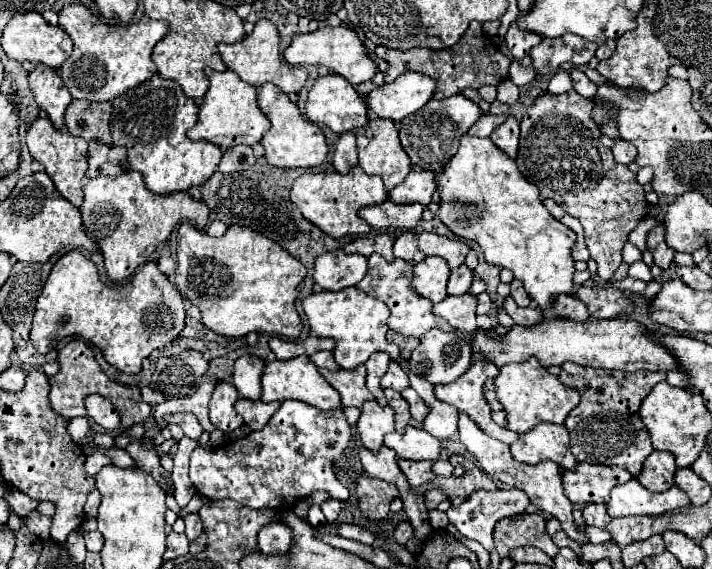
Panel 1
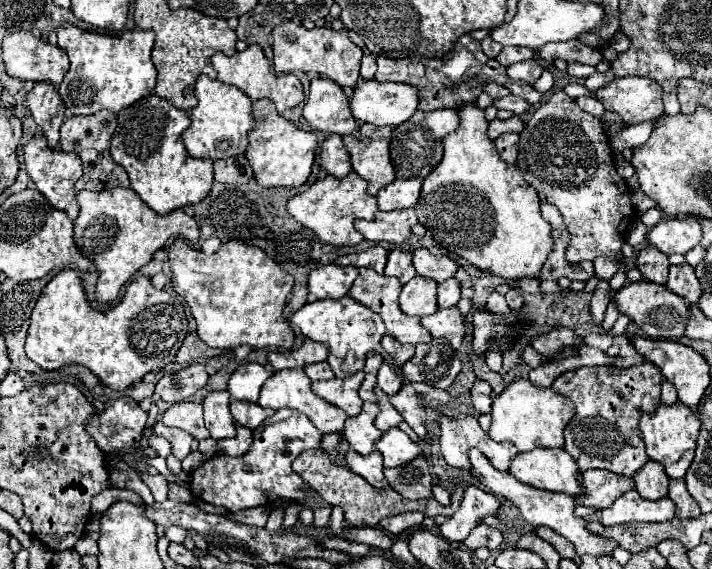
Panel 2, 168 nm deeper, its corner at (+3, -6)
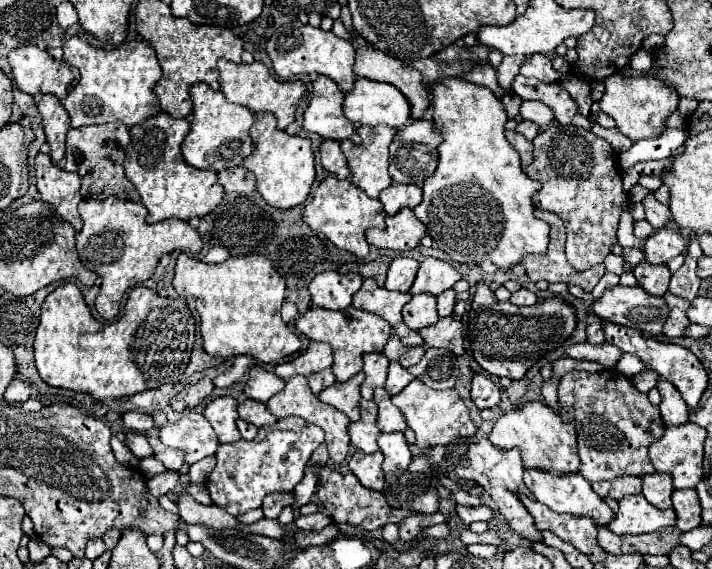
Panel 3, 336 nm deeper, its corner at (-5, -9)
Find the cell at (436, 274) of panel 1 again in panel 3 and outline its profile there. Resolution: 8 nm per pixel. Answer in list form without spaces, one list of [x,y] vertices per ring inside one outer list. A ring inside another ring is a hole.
[[[427,293],[411,297],[411,301],[403,307],[403,321],[413,331],[435,325],[439,321],[435,313],[435,297],[427,297]]]

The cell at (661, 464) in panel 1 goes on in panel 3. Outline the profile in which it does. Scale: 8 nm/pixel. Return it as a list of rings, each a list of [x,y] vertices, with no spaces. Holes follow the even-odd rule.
[[[667,473],[643,475],[643,495],[657,509],[671,509],[671,477]]]

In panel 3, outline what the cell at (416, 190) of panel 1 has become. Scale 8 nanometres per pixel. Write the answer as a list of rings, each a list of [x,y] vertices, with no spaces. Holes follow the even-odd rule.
[[[391,185],[385,191],[381,191],[379,201],[383,203],[383,209],[387,215],[399,213],[403,207],[415,207],[421,201],[421,189],[417,185]]]

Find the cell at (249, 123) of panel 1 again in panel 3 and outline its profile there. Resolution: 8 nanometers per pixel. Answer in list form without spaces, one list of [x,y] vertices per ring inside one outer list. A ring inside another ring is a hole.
[[[207,83],[191,85],[189,95],[193,101],[191,129],[185,141],[181,143],[181,153],[185,163],[197,169],[213,169],[213,171],[239,167],[253,151],[249,129],[255,121],[255,115],[249,109],[231,105],[229,101],[225,101],[221,91],[213,91]]]

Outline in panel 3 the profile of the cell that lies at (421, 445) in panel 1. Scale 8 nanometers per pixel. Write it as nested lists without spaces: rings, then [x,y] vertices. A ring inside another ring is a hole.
[[[381,433],[377,439],[377,445],[381,453],[385,455],[383,465],[381,465],[383,473],[391,473],[411,463],[411,451],[403,433]]]

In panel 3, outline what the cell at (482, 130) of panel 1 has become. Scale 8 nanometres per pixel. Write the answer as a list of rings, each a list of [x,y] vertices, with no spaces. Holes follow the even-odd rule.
[[[521,121],[521,123],[517,125],[517,129],[515,129],[515,131],[519,131],[521,135],[525,135],[529,141],[533,141],[533,139],[539,135],[541,127],[539,127],[537,123],[533,123],[533,121]]]

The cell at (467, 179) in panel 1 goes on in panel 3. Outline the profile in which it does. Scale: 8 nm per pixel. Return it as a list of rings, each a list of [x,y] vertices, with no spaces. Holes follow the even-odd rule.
[[[443,77],[429,87],[429,93],[433,95],[433,123],[443,135],[443,141],[437,149],[439,165],[433,177],[423,183],[423,201],[413,209],[417,219],[427,225],[427,235],[457,263],[481,265],[489,259],[503,271],[521,263],[527,253],[547,253],[549,225],[533,217],[535,207],[531,201],[539,185],[523,173],[519,153],[505,139],[505,123],[509,117],[501,99],[489,87],[475,85],[463,77]]]

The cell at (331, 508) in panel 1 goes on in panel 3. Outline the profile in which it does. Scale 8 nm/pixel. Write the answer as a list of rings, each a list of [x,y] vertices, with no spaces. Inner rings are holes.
[[[317,511],[317,513],[311,513],[311,515],[299,515],[293,523],[299,529],[305,529],[305,531],[321,531],[331,523],[331,517],[321,513],[321,511]]]

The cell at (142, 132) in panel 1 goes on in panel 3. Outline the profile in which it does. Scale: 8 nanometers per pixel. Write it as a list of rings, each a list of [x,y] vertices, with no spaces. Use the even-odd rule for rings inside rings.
[[[159,113],[129,131],[131,141],[125,149],[125,175],[135,185],[141,203],[147,207],[149,223],[159,223],[165,219],[189,221],[191,217],[205,217],[221,203],[223,187],[217,181],[217,173],[195,169],[181,157],[181,143],[189,133],[187,119],[175,119],[167,113]]]

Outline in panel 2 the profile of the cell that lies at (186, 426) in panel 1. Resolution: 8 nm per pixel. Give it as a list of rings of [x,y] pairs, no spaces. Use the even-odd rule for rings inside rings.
[[[157,422],[153,426],[153,432],[159,434],[159,436],[165,436],[171,444],[173,444],[173,454],[183,460],[189,452],[191,452],[191,442],[193,442],[193,436],[189,432],[183,432],[179,428],[169,428],[165,426],[163,422]]]

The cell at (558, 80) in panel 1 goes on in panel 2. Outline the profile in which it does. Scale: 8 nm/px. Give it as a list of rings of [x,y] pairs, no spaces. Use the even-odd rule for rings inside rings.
[[[615,78],[611,84],[607,84],[595,94],[581,84],[565,84],[563,92],[571,98],[597,96],[607,110],[615,110],[629,126],[663,114],[663,90],[659,90],[659,84],[649,78]]]

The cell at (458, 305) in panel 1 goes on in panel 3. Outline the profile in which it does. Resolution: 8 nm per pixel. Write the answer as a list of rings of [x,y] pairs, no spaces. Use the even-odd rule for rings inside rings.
[[[453,317],[439,319],[435,325],[419,329],[419,335],[423,337],[427,347],[449,349],[455,355],[463,355],[465,351],[463,349],[463,323]]]

